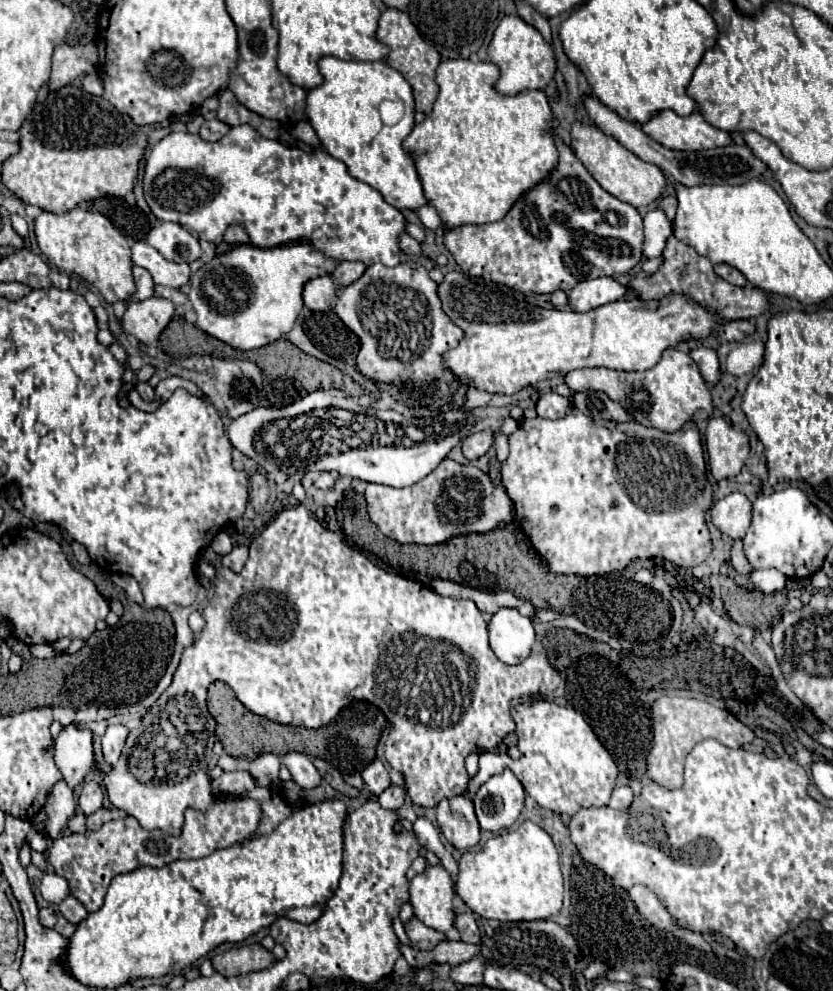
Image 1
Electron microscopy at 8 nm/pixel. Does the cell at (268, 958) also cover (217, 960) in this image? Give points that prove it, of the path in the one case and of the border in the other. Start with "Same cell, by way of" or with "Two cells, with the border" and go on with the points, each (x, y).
Same cell, by way of (246, 962)

